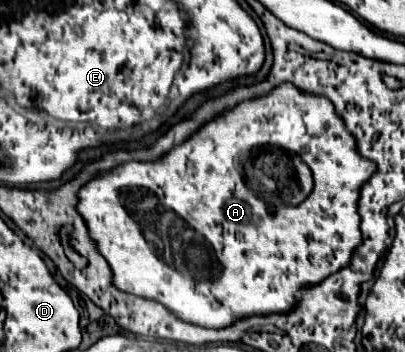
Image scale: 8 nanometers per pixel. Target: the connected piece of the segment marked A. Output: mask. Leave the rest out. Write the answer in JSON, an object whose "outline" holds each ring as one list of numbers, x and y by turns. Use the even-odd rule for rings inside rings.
{"outline":[[282,84,276,90,272,90,268,96,256,98,256,100,250,100,250,102,242,102,234,110,230,110,230,112,222,114,220,118,216,118,214,122,202,126,184,144,172,148,160,162,128,162,128,164,122,164,122,166,118,166,110,172,104,172,102,176,94,178,78,194,78,198,80,198,78,212,86,220,90,236,98,242,100,254,108,260,108,264,114,272,116,288,120,288,122,292,128,292,128,294,138,294,138,296,144,296,144,298,158,300,160,304,164,304,168,310,172,310,174,314,178,314,186,322,200,324,200,326,210,326,210,328,224,328,224,326,230,326,234,320,238,320,242,316,288,312,296,304,296,292,298,292,300,286,318,284,326,276,344,268,350,262,350,256,352,256,354,248,362,240,360,238,360,228,358,228,360,216,356,212,358,192,360,192,360,186,368,180,368,176,374,174,374,170,376,170,374,164,370,164,368,160,358,156,354,138,346,130,340,116,334,114,334,106,332,106,330,100,326,100,322,96,304,94,292,84],[288,152,298,154,314,174,312,192,302,202,298,202,294,206,288,204,286,174,278,174,278,166,276,166,276,162,286,162,288,160]]}

